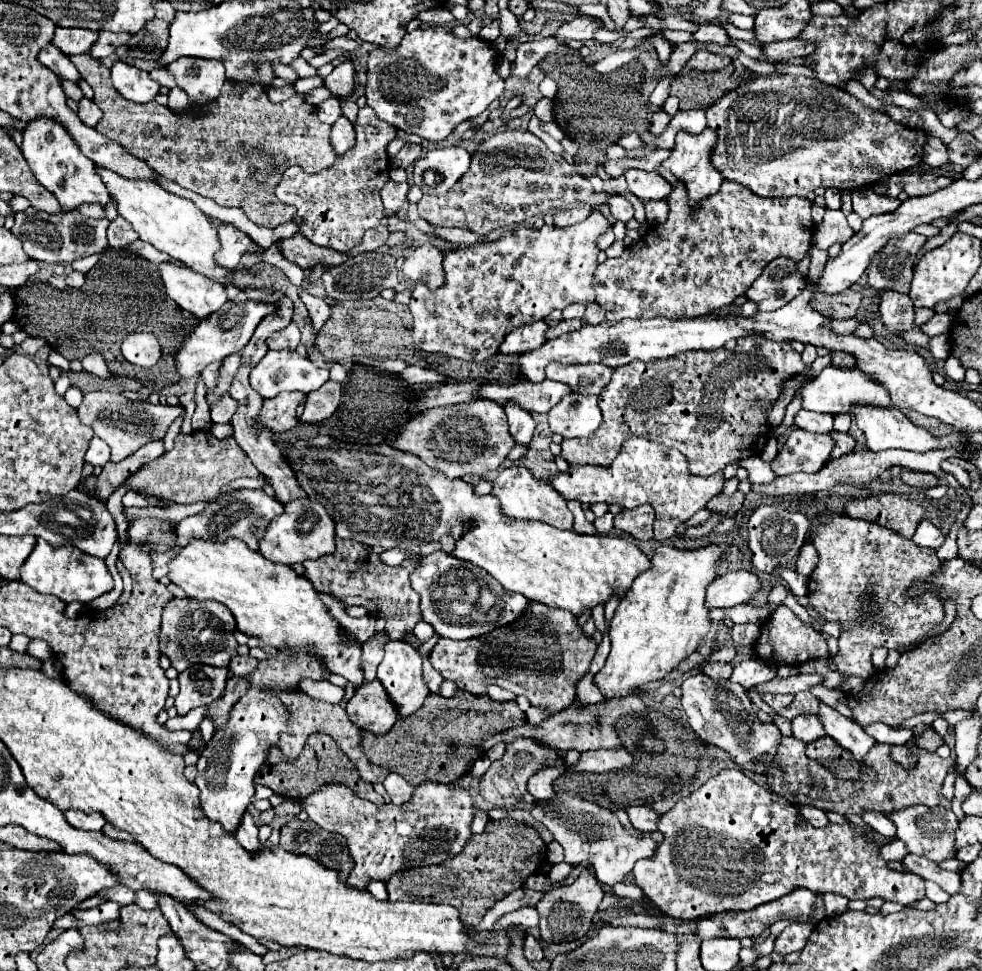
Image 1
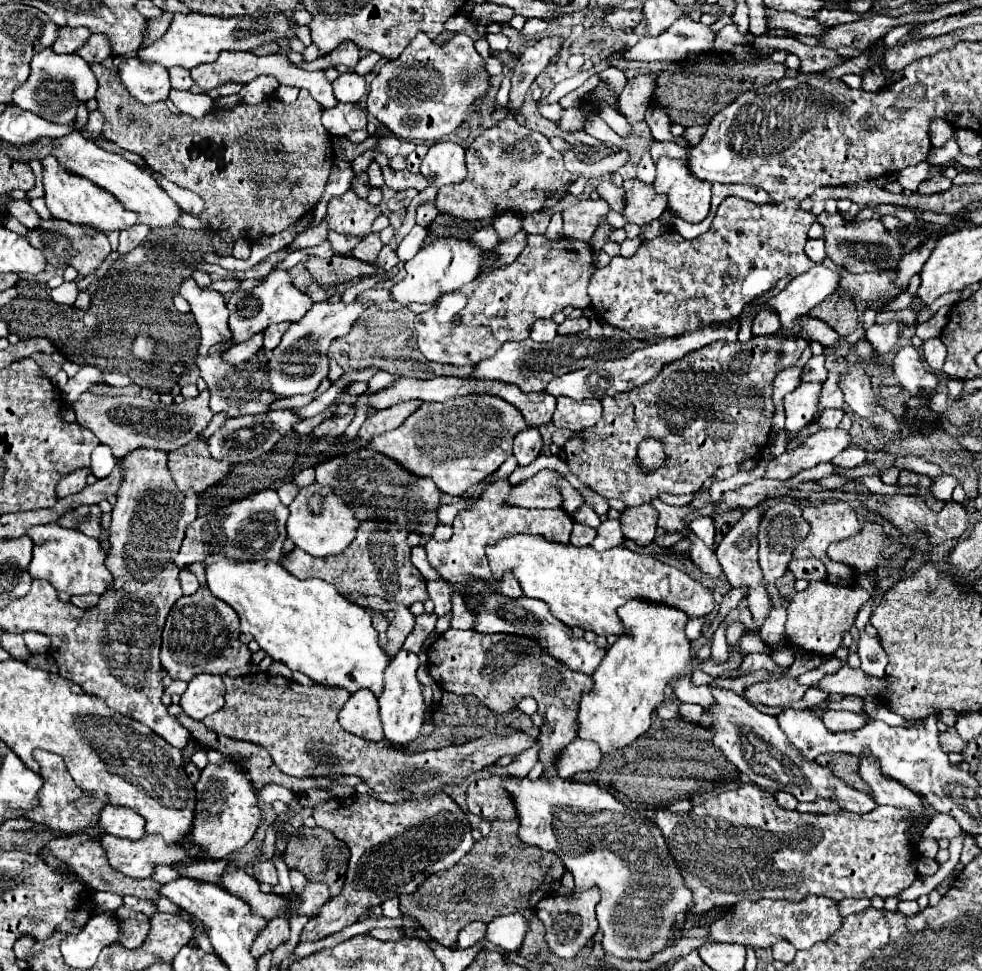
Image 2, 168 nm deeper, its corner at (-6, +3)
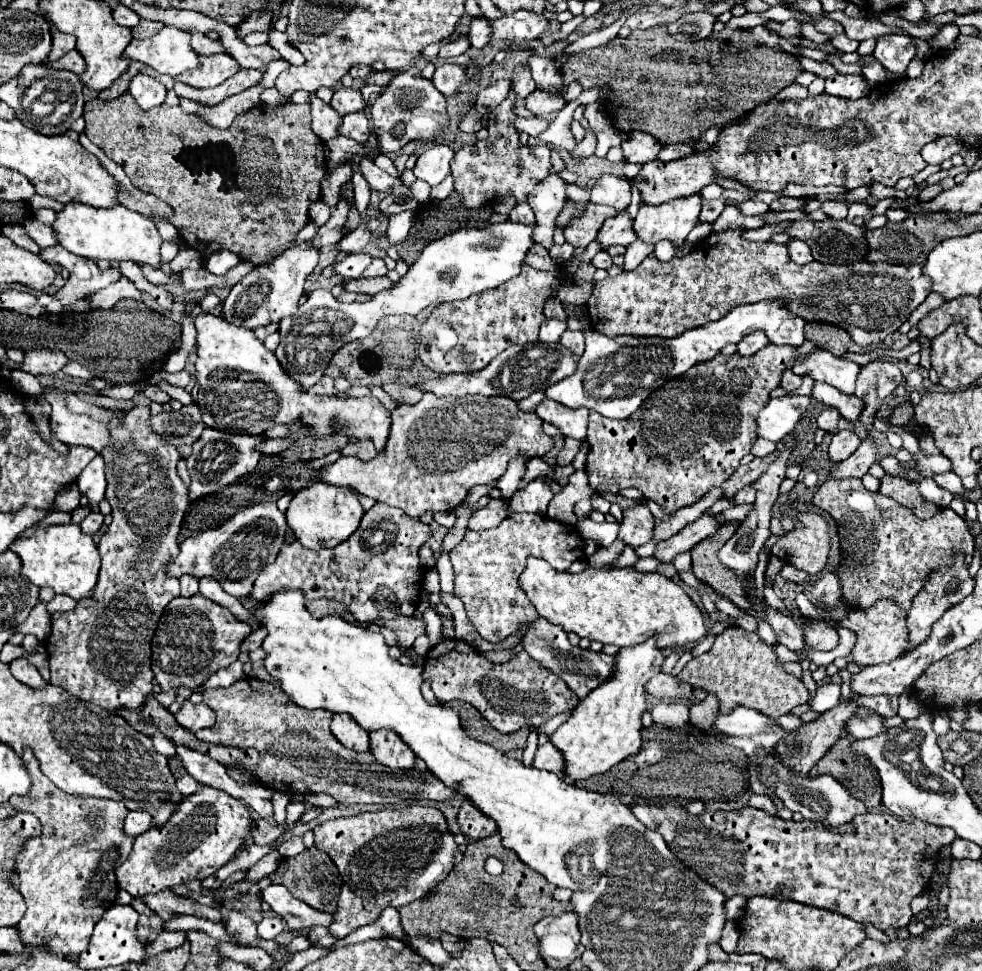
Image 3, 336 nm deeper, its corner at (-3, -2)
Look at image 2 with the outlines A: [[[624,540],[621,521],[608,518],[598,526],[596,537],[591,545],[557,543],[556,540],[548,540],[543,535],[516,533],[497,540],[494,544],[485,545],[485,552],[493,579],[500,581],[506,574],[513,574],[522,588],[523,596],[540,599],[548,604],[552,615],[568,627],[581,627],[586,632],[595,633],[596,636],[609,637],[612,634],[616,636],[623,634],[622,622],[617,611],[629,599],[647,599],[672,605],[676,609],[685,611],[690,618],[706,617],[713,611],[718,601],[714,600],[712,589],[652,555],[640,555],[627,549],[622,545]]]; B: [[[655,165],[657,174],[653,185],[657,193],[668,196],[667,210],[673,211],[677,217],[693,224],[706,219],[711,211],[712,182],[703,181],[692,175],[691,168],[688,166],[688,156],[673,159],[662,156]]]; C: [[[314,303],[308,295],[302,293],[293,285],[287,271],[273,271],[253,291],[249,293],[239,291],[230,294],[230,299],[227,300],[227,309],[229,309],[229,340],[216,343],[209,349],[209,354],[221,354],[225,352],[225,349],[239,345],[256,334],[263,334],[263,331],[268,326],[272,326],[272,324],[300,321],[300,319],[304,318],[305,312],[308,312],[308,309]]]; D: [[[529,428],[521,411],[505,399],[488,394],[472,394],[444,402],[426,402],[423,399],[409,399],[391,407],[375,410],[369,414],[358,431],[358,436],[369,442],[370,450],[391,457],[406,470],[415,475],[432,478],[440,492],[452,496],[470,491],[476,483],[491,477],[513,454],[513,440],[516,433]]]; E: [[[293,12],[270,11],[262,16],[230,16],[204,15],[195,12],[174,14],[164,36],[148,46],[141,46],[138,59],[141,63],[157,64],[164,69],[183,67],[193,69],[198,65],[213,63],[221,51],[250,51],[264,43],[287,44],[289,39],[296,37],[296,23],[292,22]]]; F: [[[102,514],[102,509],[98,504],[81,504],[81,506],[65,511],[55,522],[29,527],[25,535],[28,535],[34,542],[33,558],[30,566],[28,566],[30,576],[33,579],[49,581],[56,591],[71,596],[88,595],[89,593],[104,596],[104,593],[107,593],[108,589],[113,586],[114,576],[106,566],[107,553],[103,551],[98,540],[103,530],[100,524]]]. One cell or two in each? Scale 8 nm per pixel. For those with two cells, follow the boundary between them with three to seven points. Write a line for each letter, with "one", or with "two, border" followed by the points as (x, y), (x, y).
A: two, border (592, 543), (600, 551), (618, 544), (621, 545)
B: one
C: one
D: two, border (427, 402), (414, 410), (398, 426), (376, 435), (369, 442)
E: one
F: two, border (55, 521), (66, 528), (77, 529), (97, 540)

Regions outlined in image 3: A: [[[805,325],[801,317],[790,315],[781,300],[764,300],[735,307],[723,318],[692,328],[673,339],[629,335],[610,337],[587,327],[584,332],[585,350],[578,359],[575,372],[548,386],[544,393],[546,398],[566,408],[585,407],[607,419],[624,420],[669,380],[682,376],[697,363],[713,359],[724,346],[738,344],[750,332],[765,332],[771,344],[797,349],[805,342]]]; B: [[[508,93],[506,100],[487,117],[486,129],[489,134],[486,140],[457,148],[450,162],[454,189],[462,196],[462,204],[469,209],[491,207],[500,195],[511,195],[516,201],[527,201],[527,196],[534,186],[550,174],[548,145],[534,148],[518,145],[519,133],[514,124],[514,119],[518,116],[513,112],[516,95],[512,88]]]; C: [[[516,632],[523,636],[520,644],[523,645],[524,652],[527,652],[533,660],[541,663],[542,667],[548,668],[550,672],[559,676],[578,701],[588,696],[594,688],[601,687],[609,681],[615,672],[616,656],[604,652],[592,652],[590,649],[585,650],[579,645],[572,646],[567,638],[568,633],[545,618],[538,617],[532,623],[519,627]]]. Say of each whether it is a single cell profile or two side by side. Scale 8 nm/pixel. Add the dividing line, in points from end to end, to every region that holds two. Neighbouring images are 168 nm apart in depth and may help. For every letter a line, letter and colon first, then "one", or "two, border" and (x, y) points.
A: one
B: one
C: one

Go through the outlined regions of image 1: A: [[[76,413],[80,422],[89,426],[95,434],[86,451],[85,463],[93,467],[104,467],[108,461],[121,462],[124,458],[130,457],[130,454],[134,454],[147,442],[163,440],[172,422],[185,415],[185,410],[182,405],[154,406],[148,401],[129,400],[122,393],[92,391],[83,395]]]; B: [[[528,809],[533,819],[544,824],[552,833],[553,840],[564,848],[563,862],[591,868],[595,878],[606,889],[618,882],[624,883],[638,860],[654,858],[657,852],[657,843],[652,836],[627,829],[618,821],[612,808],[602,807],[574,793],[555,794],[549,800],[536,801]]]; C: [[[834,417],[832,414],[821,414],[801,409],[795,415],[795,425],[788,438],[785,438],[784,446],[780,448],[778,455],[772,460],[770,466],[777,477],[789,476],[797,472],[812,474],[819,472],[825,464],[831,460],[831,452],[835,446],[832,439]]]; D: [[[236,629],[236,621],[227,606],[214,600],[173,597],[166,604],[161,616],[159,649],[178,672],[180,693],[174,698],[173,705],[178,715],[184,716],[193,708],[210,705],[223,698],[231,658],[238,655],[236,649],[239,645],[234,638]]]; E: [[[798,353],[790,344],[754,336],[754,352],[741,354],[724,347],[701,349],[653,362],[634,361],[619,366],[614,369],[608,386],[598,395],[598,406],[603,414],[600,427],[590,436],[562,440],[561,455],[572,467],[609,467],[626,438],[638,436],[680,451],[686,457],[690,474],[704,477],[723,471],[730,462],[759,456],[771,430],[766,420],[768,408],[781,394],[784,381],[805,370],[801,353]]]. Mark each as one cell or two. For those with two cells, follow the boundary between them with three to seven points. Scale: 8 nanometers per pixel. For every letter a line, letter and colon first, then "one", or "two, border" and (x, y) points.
A: two, border (95, 437), (99, 437), (109, 448), (110, 460)
B: one
C: two, border (797, 428), (800, 427), (810, 432), (830, 433)
D: two, border (228, 668), (196, 664), (178, 673)
E: one

